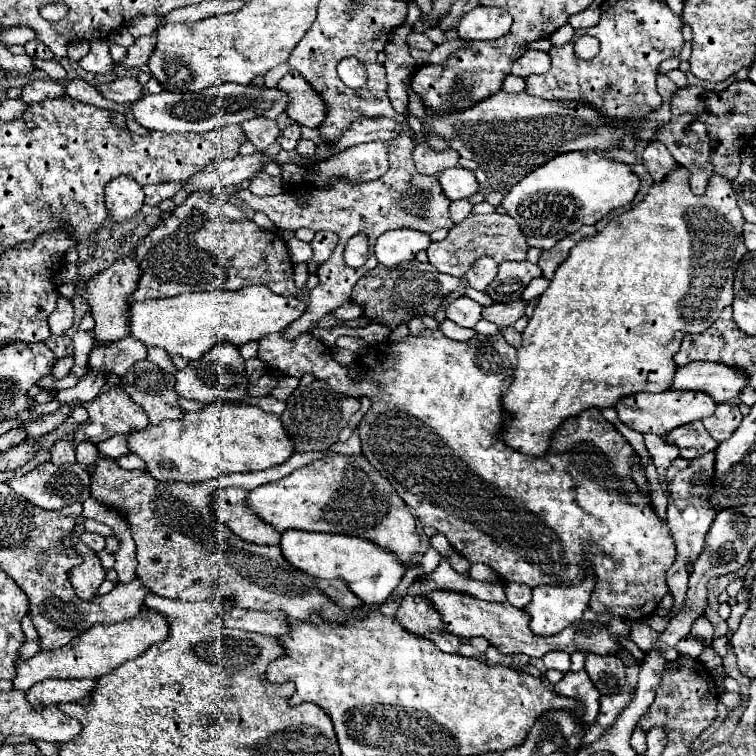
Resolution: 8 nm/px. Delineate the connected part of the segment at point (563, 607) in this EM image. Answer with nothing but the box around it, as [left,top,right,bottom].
[525,576,595,636]

